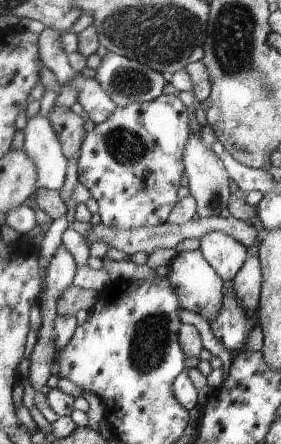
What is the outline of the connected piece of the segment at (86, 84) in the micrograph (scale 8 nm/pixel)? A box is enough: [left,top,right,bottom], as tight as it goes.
[67,72,117,124]

